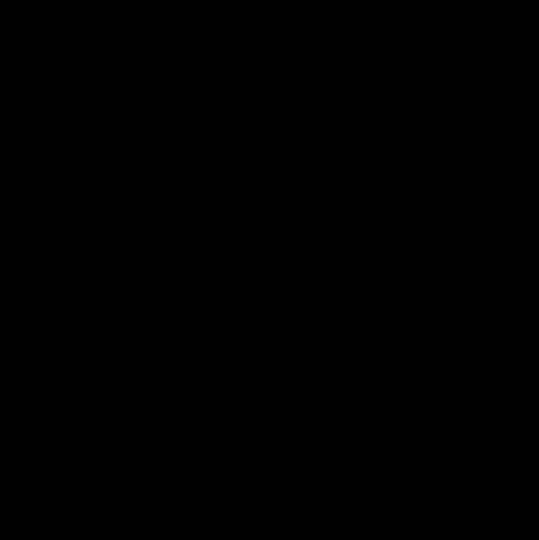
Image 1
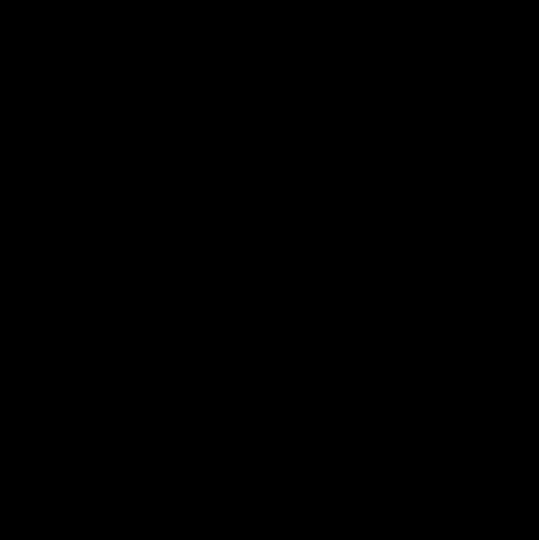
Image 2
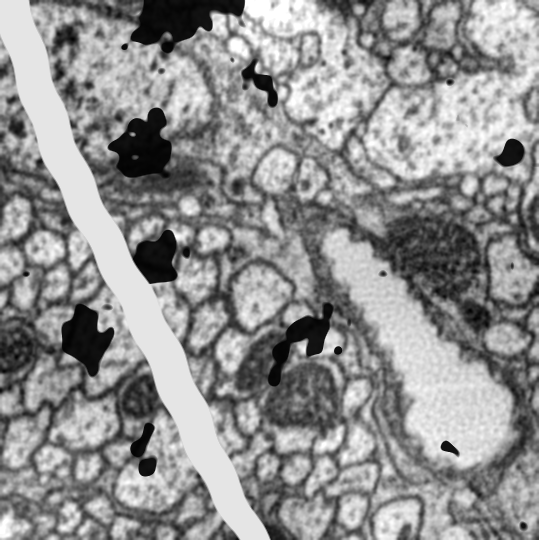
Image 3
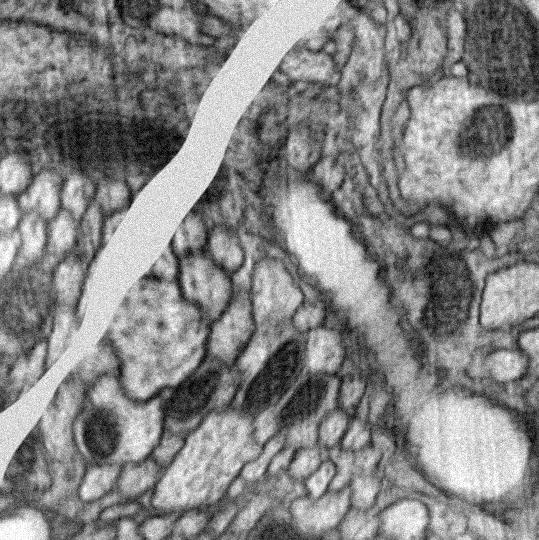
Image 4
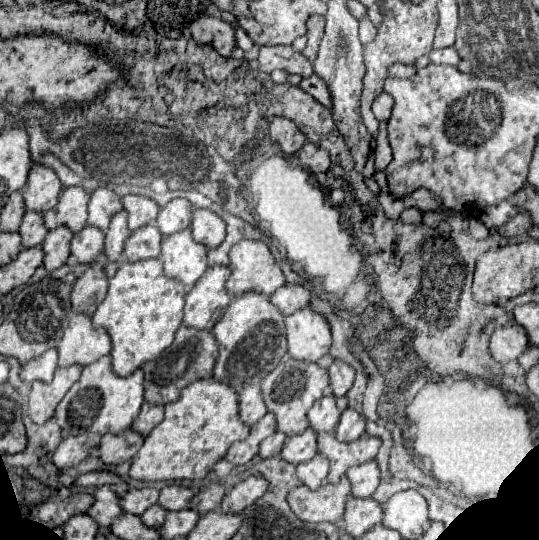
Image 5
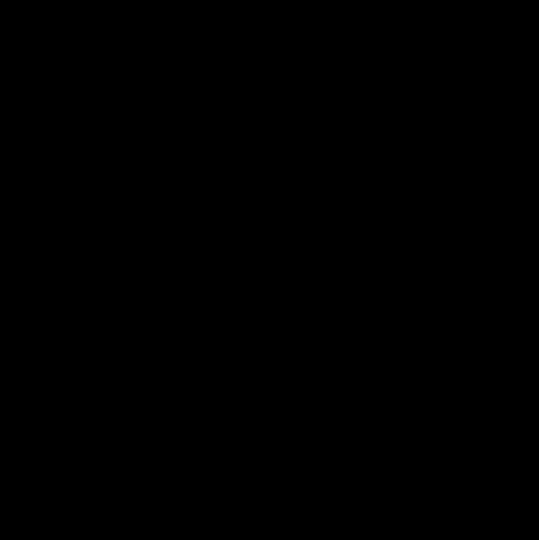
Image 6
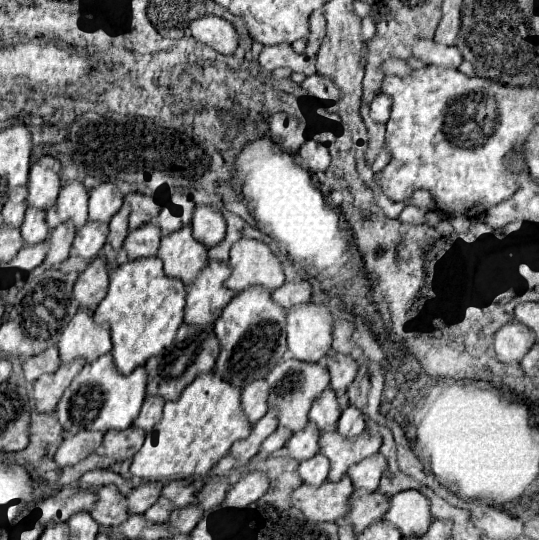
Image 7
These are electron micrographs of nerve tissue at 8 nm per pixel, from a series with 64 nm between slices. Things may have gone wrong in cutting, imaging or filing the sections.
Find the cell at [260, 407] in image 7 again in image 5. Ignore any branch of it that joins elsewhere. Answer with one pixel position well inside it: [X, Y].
[253, 408]

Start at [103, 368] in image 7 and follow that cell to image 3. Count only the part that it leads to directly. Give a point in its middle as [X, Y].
[83, 424]

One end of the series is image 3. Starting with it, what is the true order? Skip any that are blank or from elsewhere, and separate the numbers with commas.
3, 4, 5, 7

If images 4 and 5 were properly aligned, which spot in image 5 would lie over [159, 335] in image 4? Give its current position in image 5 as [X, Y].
[141, 314]

